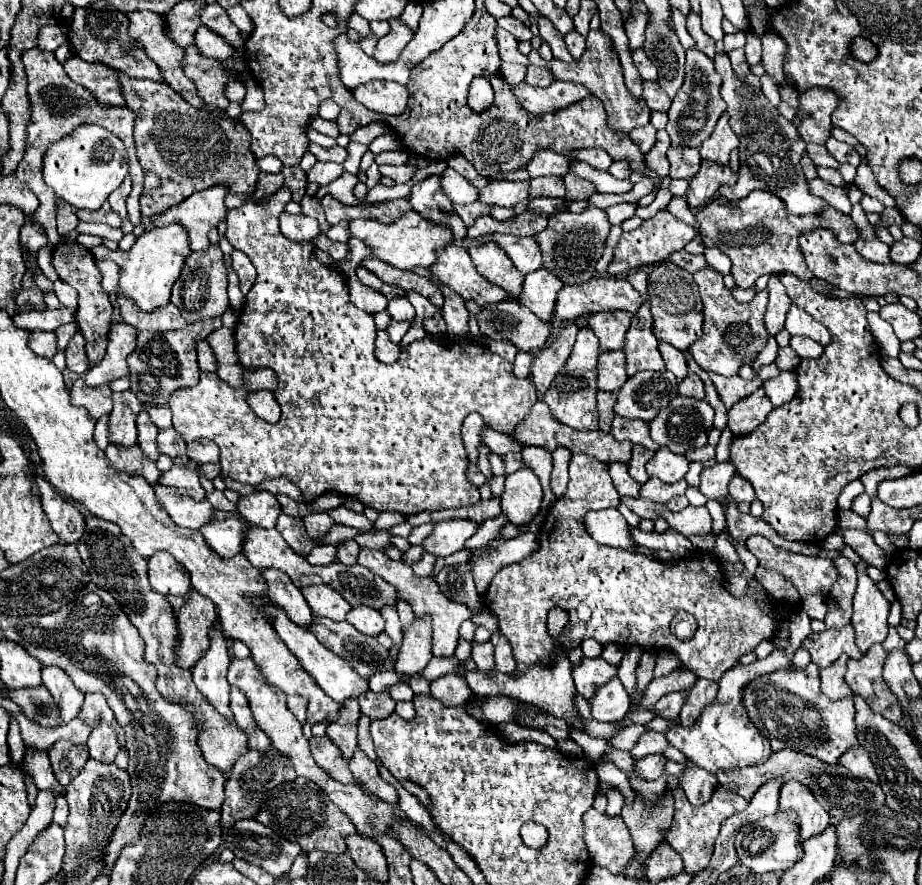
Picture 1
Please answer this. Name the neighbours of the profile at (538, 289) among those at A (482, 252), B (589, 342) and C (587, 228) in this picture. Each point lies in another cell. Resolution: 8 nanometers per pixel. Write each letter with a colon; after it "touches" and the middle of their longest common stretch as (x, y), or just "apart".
A: touches (522, 286)
B: apart
C: touches (554, 274)

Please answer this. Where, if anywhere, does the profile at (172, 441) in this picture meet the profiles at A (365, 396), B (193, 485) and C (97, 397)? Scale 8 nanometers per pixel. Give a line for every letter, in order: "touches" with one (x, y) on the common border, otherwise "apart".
A: touches (180, 434)
B: touches (180, 467)
C: apart

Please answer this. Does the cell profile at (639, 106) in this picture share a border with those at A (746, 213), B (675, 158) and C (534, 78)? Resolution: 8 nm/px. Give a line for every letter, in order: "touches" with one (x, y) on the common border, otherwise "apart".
A: apart
B: apart
C: touches (551, 71)

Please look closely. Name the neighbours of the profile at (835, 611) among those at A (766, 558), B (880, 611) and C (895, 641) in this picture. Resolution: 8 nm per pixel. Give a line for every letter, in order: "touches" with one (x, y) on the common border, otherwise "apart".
A: touches (837, 578)
B: touches (854, 593)
C: apart

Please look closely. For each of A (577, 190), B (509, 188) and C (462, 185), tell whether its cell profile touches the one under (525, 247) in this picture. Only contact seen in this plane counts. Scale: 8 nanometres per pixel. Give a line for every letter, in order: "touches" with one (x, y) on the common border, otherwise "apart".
A: apart
B: apart
C: apart

